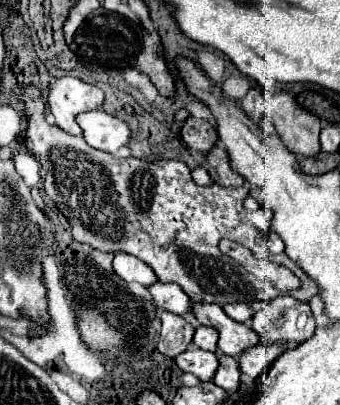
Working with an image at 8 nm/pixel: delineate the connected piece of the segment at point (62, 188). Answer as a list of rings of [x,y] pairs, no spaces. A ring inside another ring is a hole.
[[[27,88],[27,138],[25,144],[29,152],[41,162],[45,170],[45,192],[57,204],[57,208],[67,216],[71,224],[73,238],[91,248],[103,252],[123,250],[127,254],[137,256],[145,264],[153,268],[161,282],[173,282],[183,288],[183,292],[193,302],[215,302],[219,306],[227,302],[253,302],[263,300],[269,302],[285,292],[273,288],[269,282],[257,280],[247,270],[239,268],[239,264],[219,252],[219,240],[229,238],[247,246],[255,252],[261,246],[261,234],[247,222],[247,212],[243,208],[243,200],[249,196],[245,186],[241,188],[223,188],[223,186],[197,186],[191,178],[191,170],[185,162],[179,160],[159,160],[159,162],[143,162],[137,158],[115,158],[107,152],[91,148],[81,136],[71,136],[61,128],[49,124],[45,120],[45,102],[37,88]]]

